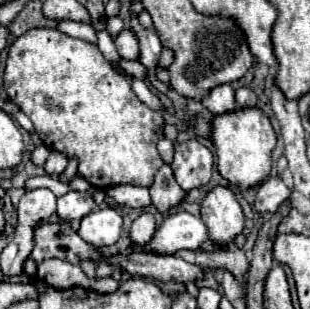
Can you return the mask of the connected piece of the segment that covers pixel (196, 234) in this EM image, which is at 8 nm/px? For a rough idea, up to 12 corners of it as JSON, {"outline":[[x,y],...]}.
{"outline":[[165,217],[143,249],[173,255],[199,249],[209,231],[201,217]]}

